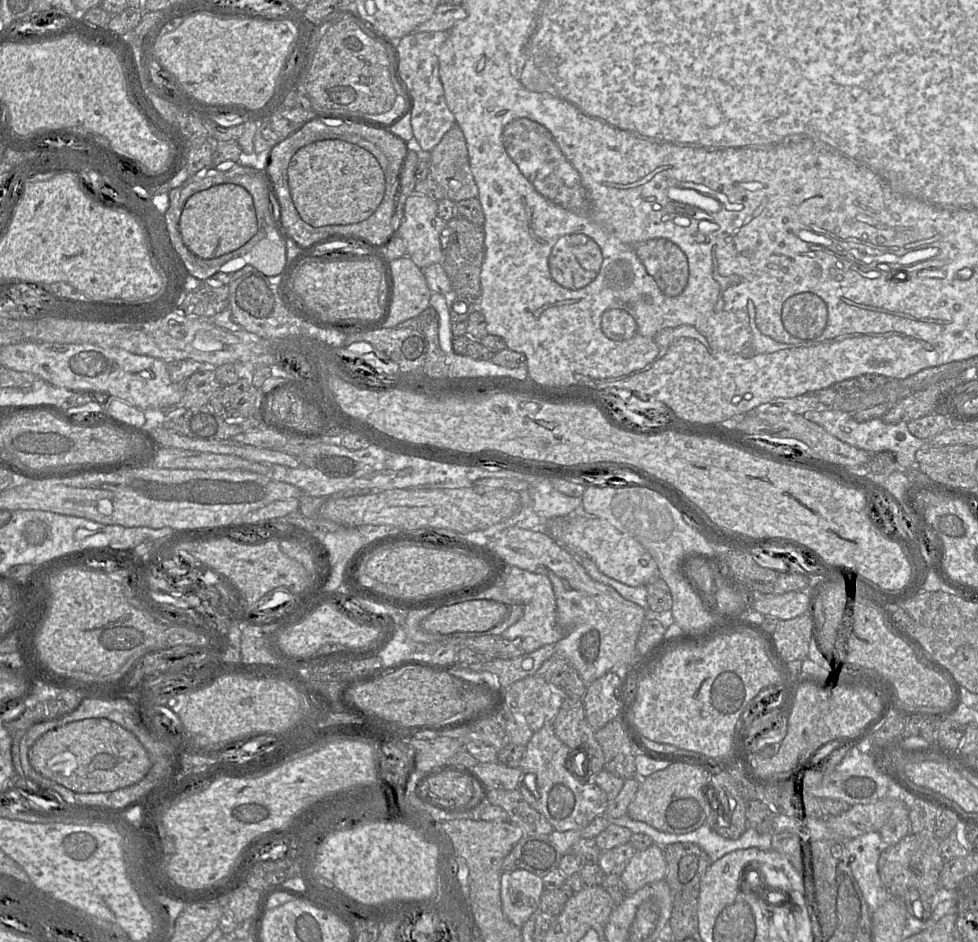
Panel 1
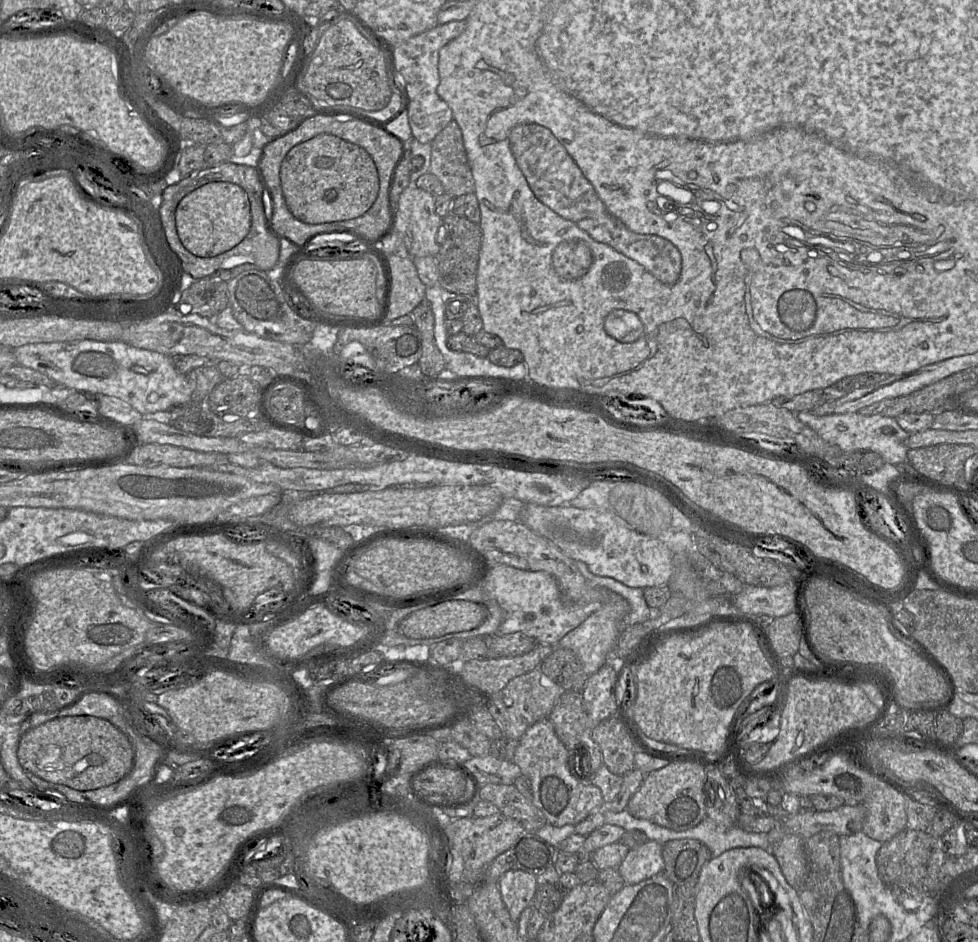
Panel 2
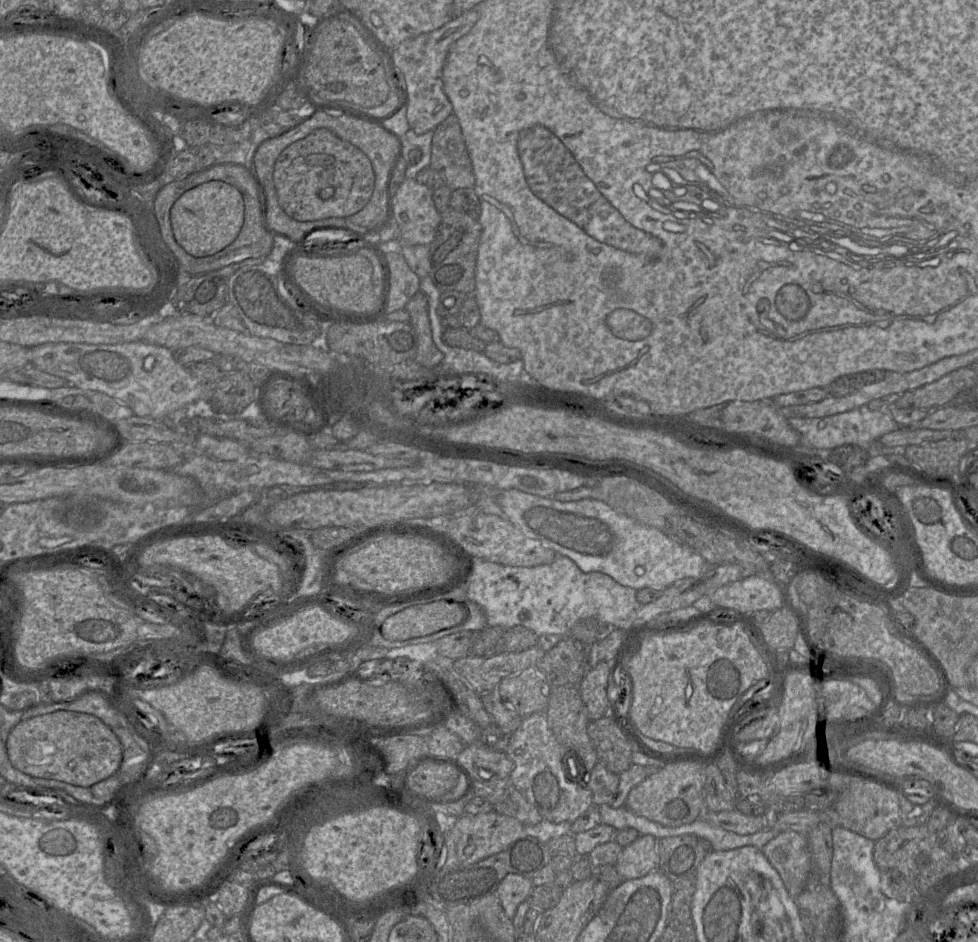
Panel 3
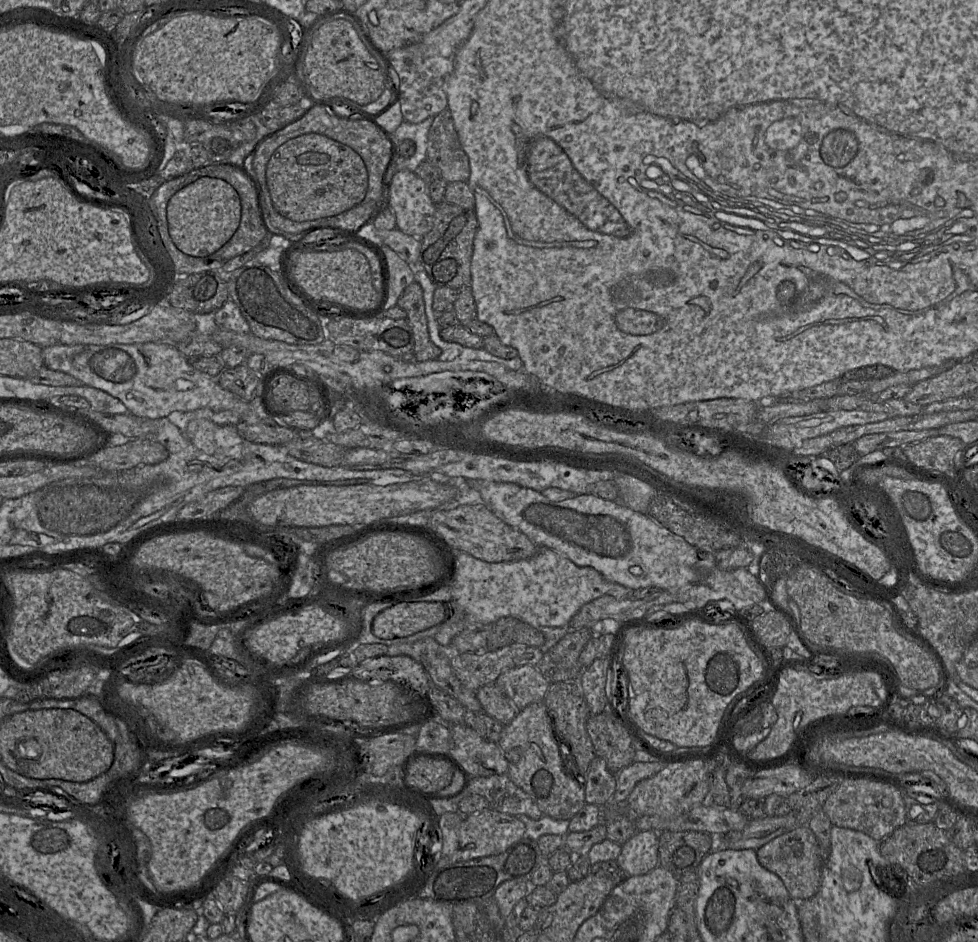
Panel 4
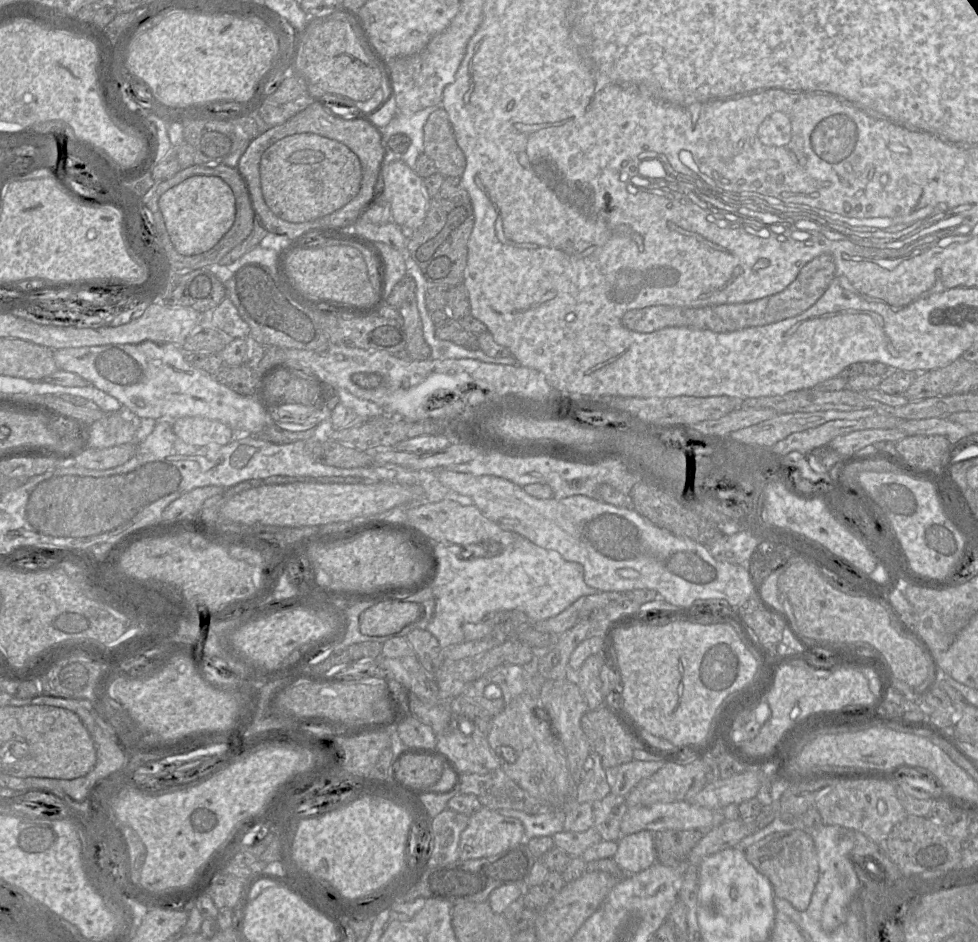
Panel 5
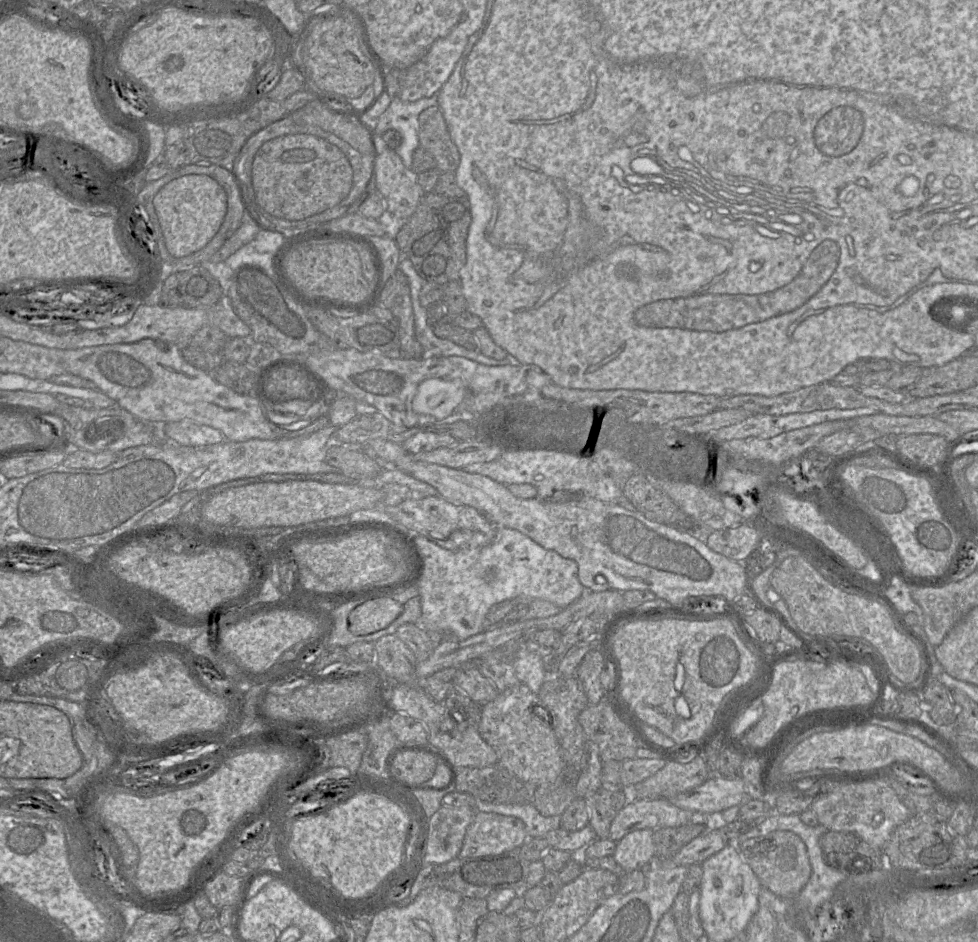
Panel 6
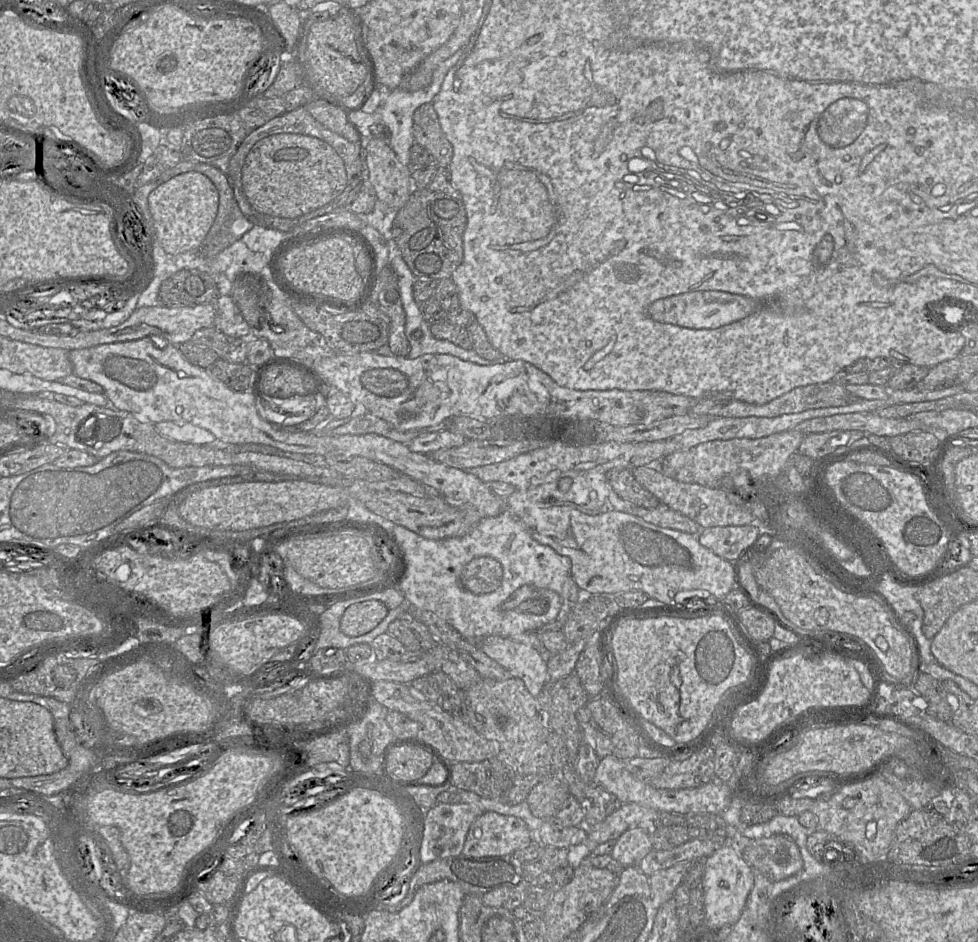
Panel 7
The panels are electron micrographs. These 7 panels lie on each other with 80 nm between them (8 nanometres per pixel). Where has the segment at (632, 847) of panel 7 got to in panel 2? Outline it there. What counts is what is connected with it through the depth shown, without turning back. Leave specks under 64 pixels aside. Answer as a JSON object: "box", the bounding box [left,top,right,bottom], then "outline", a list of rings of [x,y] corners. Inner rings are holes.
{"box":[617,839,664,885],"outline":[[[648,839],[639,847],[629,849],[617,869],[628,885],[637,884],[661,873],[664,869],[662,845]]]}

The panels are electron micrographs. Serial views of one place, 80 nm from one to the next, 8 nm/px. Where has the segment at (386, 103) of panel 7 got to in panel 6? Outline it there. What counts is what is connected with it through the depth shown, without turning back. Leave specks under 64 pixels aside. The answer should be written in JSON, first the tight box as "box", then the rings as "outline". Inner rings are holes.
{"box":[373,93,438,168],"outline":[[[438,93],[413,102],[392,97],[387,109],[376,121],[373,135],[381,136],[388,129],[396,129],[401,133],[402,140],[397,139],[395,152],[408,168],[412,168],[413,153],[419,147],[418,117],[426,108],[438,105],[437,101]]]}

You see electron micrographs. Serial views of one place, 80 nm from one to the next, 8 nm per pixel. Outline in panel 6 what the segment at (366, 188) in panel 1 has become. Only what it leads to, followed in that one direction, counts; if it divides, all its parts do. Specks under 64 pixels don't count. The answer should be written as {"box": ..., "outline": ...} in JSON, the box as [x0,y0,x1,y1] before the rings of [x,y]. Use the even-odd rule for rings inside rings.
{"box":[252,133,354,220],"outline":[[[297,133],[265,142],[252,163],[256,202],[268,214],[287,220],[303,220],[342,202],[354,181],[353,169],[335,145],[312,134]]]}

